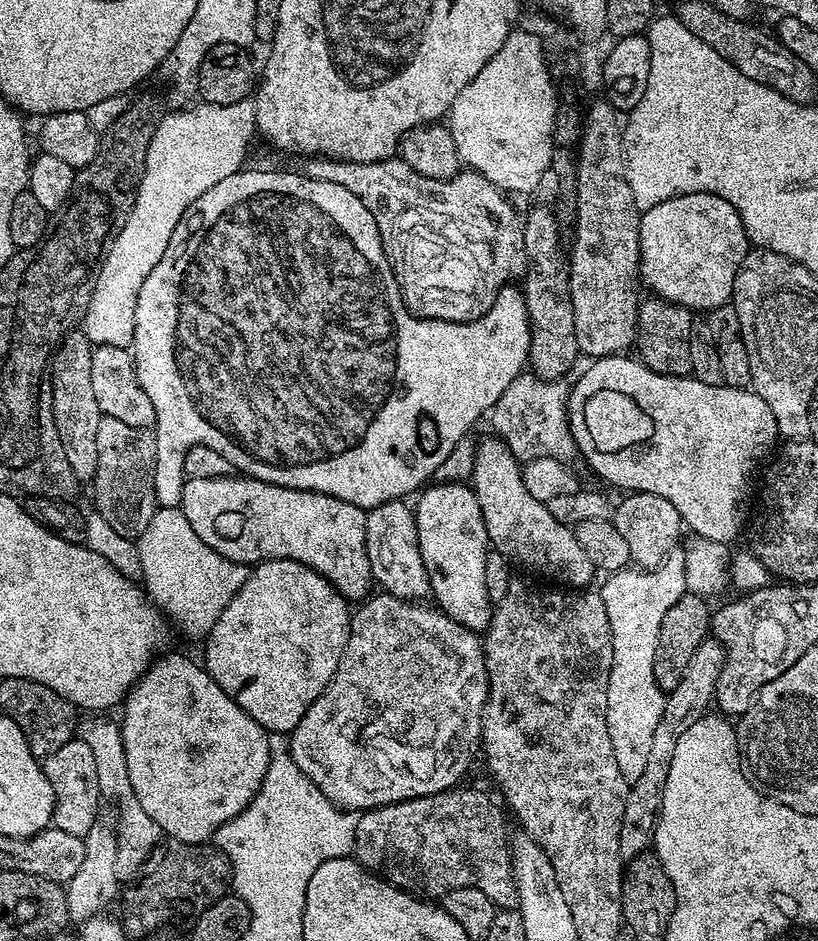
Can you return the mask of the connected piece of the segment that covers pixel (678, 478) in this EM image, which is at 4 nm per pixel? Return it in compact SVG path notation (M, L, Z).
M619 354L593 359L589 363L589 368L577 378L576 384L574 380L571 385L568 393L568 425L576 443L577 453L582 457L582 460L584 456L585 462L592 467L594 475L601 476L606 483L613 484L616 488L625 488L623 490L625 493L649 492L650 494L658 494L658 498L666 498L666 502L670 502L670 506L674 506L674 510L678 510L683 527L687 531L689 528L690 531L697 532L697 537L700 540L710 540L717 546L730 543L743 528L744 531L746 528L746 517L750 512L748 491L752 488L752 475L755 474L760 459L764 455L767 457L773 451L778 440L774 414L770 414L770 406L766 406L766 402L762 402L762 398L757 392L748 388L730 388L725 383L718 386L706 386L706 382L698 382L693 380L691 376L663 376L650 370L639 359L633 358L631 360L628 356L630 355Z

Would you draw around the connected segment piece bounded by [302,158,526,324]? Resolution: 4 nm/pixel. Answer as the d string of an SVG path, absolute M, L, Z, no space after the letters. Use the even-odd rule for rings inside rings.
M308 158L302 167L303 175L308 176L311 180L321 180L322 182L341 183L344 175L347 174L348 168L352 173L346 177L347 183L350 185L352 193L362 202L362 206L366 206L366 210L370 210L370 214L374 218L374 222L378 226L378 234L380 235L378 244L384 249L386 258L392 267L394 278L400 287L400 299L404 305L412 311L412 315L419 316L426 320L446 320L458 321L465 324L468 320L477 320L478 317L484 316L490 310L490 306L494 302L498 291L497 285L492 285L492 264L496 267L496 276L500 282L516 282L523 277L524 268L526 266L526 250L524 249L524 225L522 223L521 213L516 213L512 209L512 204L507 195L501 189L494 186L494 182L490 182L490 178L486 178L482 174L471 170L461 170L455 172L449 180L435 180L434 178L426 178L422 174L418 174L410 166L406 166L406 162L399 158L391 160L379 160L376 164L352 164L345 160L330 160L327 158ZM420 192L429 192L428 204L424 204L424 196Z

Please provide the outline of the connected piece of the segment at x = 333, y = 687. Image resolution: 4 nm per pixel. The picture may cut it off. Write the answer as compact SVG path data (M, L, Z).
M372 594L359 605L360 608L351 613L350 634L346 642L346 650L342 650L342 662L338 662L338 670L334 670L334 678L330 686L326 686L319 698L306 710L302 722L290 733L292 748L290 755L292 760L326 794L331 804L341 810L367 810L369 808L381 808L387 804L397 804L403 800L413 800L419 796L429 796L445 792L448 788L457 787L472 760L472 747L477 747L481 739L480 727L482 726L482 714L488 697L488 675L486 674L486 662L484 661L484 646L481 637L472 632L466 626L454 622L445 612L441 612L435 606L423 608L420 602L409 602L389 596L387 594Z

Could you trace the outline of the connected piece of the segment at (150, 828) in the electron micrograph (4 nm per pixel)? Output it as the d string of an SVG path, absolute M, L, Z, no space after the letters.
M88 718L78 728L79 739L90 746L94 757L94 766L98 770L98 786L105 797L112 799L116 807L116 841L118 842L118 859L114 866L114 874L121 882L132 882L139 877L148 856L156 849L158 829L154 818L142 810L138 803L138 794L134 794L134 786L130 786L130 770L126 770L126 750L122 746L122 734L119 723L115 719Z

